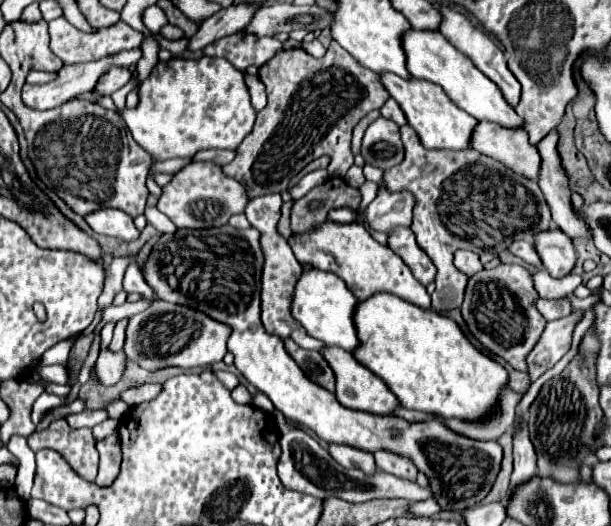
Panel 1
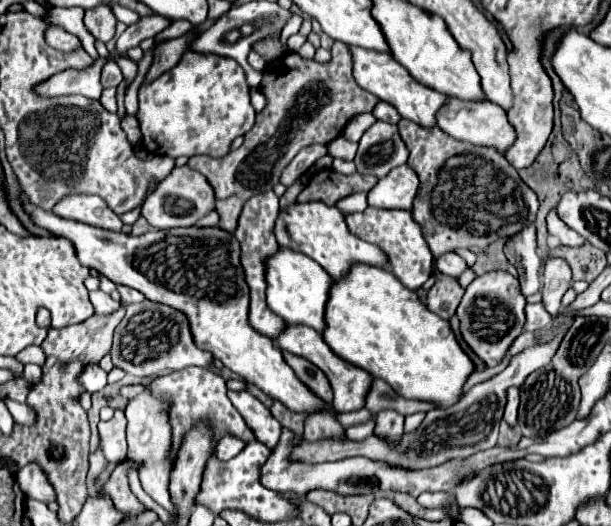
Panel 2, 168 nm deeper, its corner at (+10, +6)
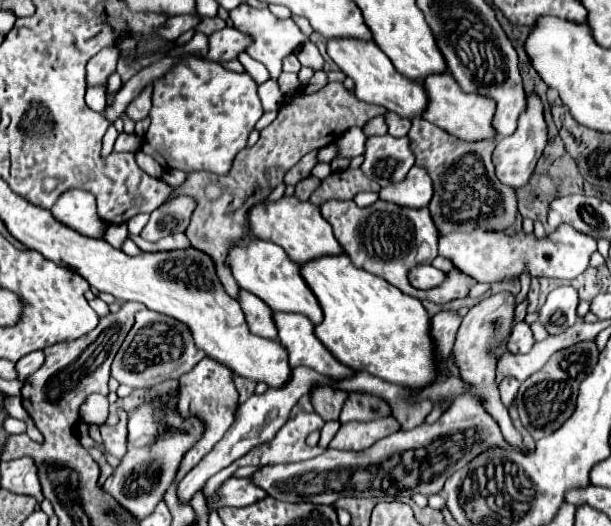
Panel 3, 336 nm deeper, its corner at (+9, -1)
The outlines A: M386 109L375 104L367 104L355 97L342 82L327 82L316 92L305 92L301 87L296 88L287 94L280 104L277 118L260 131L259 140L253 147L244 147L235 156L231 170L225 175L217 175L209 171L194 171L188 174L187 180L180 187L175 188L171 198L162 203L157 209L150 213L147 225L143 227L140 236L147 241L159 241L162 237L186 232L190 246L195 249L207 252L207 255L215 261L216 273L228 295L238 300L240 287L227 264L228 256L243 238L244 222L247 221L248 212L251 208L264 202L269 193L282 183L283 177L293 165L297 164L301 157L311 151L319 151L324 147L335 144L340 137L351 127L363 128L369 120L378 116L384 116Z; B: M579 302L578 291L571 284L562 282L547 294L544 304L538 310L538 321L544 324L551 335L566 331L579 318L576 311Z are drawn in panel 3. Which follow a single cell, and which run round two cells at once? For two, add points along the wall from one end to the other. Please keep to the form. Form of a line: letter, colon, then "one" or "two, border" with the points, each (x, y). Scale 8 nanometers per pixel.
A: two, border (171, 198), (181, 194), (188, 194), (196, 202), (196, 206), (185, 229), (186, 231)
B: one

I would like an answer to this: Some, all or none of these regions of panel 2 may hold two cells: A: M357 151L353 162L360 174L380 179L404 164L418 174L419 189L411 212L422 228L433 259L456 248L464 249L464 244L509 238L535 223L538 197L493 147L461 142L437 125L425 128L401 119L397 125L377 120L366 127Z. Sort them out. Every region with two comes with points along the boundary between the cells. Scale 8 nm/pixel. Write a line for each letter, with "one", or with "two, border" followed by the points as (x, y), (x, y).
A: two, border (397, 125), (399, 136), (408, 150), (406, 163)

